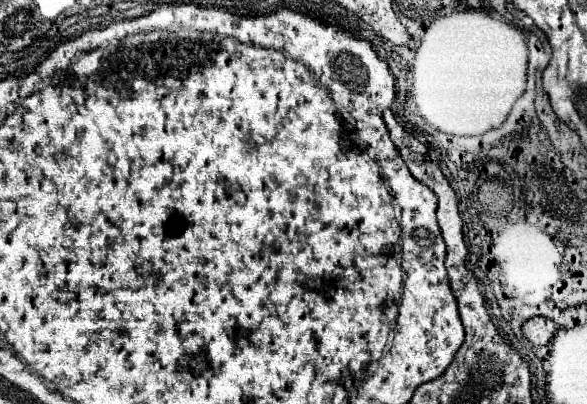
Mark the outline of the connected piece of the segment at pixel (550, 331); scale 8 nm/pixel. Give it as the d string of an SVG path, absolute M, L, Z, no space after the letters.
M534 316L522 324L522 334L526 340L530 340L534 346L548 344L550 338L556 332L556 324L550 318L544 316Z

